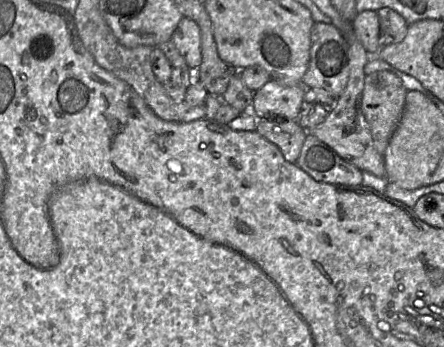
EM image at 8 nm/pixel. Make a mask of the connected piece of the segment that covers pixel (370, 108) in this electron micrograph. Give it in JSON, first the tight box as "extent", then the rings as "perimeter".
{"extent":[361,71,408,154],"perimeter":[[[389,71],[366,75],[361,110],[369,125],[376,149],[383,154],[402,117],[408,90]]]}

